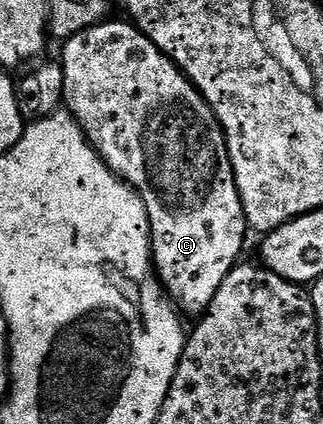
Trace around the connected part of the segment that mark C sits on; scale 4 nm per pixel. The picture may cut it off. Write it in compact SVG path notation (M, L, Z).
M107 21L95 27L89 27L73 35L71 39L65 40L63 47L66 48L63 49L62 56L60 56L64 73L64 103L80 125L80 129L86 134L88 142L96 148L98 155L112 169L112 173L116 173L116 177L120 177L133 191L137 191L139 197L144 201L150 218L150 241L154 257L154 270L162 282L162 286L166 288L167 296L183 312L190 311L193 307L204 309L212 301L212 297L216 297L216 289L220 289L220 285L224 285L224 277L228 277L230 270L239 266L241 259L238 258L242 255L242 246L246 243L246 235L248 236L242 198L234 180L226 134L222 131L216 113L212 113L208 101L204 101L204 97L192 85L190 78L143 31L138 30L133 22L114 22Z

